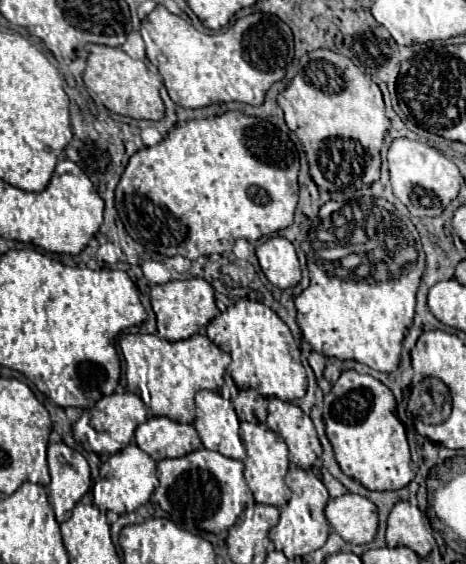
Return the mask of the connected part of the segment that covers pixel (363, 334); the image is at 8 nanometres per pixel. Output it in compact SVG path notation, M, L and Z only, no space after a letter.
M418 239L416 249L420 255L416 267L408 275L376 283L364 279L356 281L354 273L342 269L340 261L318 259L308 251L310 287L296 297L297 323L304 341L326 357L354 359L376 371L392 373L400 363L404 331L414 321L416 291L426 269L426 255Z

